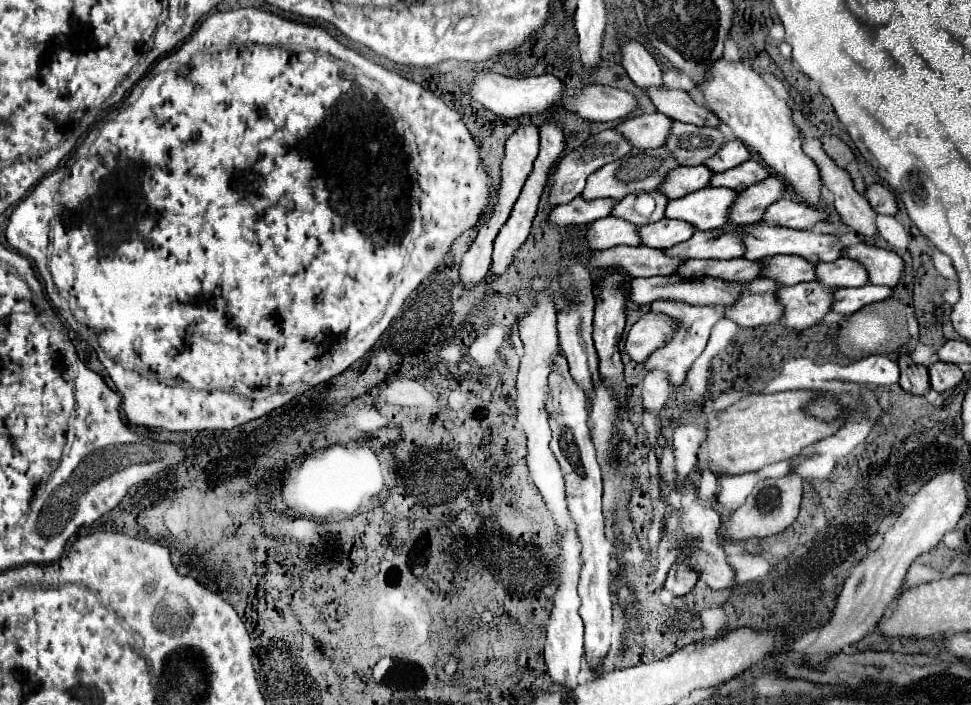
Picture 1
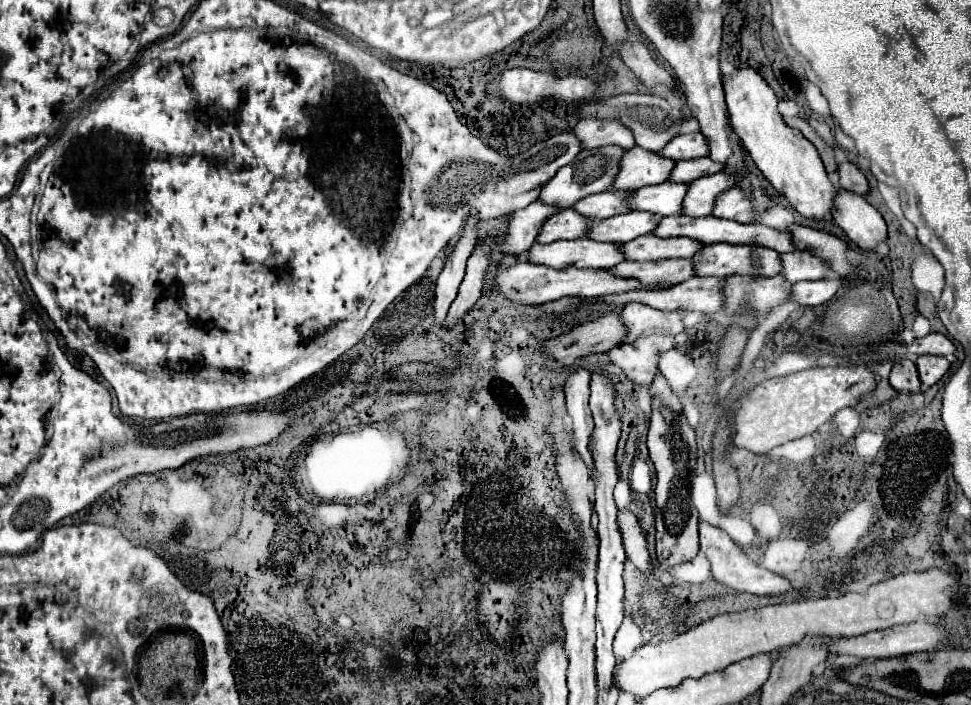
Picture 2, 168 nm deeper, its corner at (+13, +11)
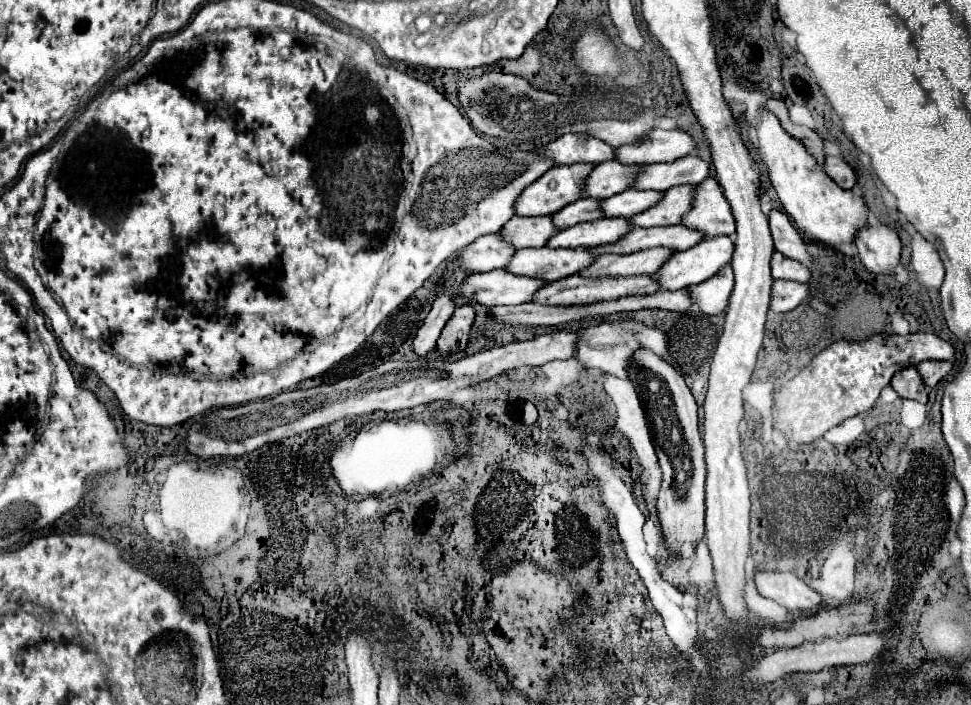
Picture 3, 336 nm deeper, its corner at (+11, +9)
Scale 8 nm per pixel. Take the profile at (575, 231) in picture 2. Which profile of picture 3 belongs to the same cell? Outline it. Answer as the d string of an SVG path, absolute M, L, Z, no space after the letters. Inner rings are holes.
M511 217L501 227L501 237L509 241L515 249L525 247L543 247L545 241L555 235L557 229L551 223L551 217Z

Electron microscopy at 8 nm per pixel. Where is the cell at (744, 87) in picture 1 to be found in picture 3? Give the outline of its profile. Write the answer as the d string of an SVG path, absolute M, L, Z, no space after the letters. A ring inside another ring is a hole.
M761 109L759 115L757 137L759 137L759 149L769 165L771 185L775 187L785 213L793 219L799 231L809 235L811 241L819 241L829 247L851 243L857 231L867 225L869 209L863 197L855 197L851 189L845 191L837 187L837 183L833 183L831 177L823 173L817 161L807 153L805 145L787 135L785 129L779 125L779 119L765 109Z

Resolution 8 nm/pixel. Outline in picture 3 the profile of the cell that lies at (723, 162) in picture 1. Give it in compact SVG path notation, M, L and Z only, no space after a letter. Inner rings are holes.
M651 129L641 141L635 141L633 145L617 147L615 159L625 161L625 165L667 163L667 161L675 161L693 153L693 149L695 149L695 141L685 131Z

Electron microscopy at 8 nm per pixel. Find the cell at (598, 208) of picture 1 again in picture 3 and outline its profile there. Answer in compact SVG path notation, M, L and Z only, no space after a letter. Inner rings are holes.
M499 233L479 237L475 243L459 253L461 269L467 273L487 273L493 269L503 269L513 257L515 249L501 239Z

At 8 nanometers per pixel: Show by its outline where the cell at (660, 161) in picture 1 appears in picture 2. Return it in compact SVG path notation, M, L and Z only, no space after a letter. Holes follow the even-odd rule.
M615 145L597 147L597 149L591 149L591 151L583 149L583 151L575 157L575 161L571 161L567 167L563 167L563 169L555 175L555 179L551 179L551 181L543 187L539 199L541 199L543 203L547 203L547 205L557 205L557 207L561 207L561 209L567 209L567 207L573 207L579 199L583 199L583 197L587 197L587 195L607 191L607 189L613 185L613 181L615 181L615 177L617 177L617 173L619 173L619 163L621 163L621 157L623 157L623 155L625 155L625 149L623 149L623 147L615 147Z

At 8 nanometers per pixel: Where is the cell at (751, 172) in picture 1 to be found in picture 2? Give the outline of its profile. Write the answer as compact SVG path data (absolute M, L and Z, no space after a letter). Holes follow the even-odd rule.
M709 157L679 161L679 163L675 165L669 181L675 181L675 183L691 183L691 181L695 181L695 179L699 179L699 177L713 175L713 173L719 173L719 171L723 171L723 169L725 169L723 163L715 163L715 161L709 159Z

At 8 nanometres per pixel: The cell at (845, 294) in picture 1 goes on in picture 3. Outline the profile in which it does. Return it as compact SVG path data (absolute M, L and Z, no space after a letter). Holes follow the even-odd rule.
M775 279L773 287L771 287L769 309L779 311L779 313L787 313L807 299L809 299L809 287L807 285L795 283L795 281L777 281Z

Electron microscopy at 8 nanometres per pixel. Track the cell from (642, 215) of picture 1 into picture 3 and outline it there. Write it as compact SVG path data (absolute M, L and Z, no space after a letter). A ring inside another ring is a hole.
M583 197L581 201L575 201L573 205L567 205L565 209L559 209L557 213L553 213L553 225L555 229L565 229L565 227L573 227L577 223L583 221L595 221L605 217L599 209L599 201L591 199L591 197Z

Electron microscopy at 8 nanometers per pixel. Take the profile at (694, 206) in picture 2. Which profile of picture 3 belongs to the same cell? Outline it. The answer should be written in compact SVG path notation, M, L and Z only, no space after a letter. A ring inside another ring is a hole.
M681 185L667 189L663 193L663 199L653 205L653 209L647 209L645 213L633 215L633 227L667 227L667 225L679 225L681 217L691 209L691 197L693 197L695 185Z

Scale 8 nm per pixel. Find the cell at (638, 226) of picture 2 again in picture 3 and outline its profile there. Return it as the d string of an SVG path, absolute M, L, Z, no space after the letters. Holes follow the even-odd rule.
M597 219L591 223L581 223L575 227L567 227L563 231L557 231L549 241L547 247L595 247L605 245L621 239L625 233L629 233L631 223L627 219Z

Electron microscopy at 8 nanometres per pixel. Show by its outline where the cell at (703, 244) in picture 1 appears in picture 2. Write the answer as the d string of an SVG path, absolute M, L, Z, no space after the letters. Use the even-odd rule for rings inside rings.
M649 233L631 243L623 245L623 253L629 261L659 261L659 259L679 259L679 257L693 257L703 245L695 243L695 239L687 237L667 237L659 239L657 235Z

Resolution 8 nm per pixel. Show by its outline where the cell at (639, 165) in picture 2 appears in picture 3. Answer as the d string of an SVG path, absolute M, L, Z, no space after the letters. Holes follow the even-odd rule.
M615 159L595 165L589 181L585 181L585 195L593 199L607 199L615 193L631 189L637 173L637 165L623 165Z

